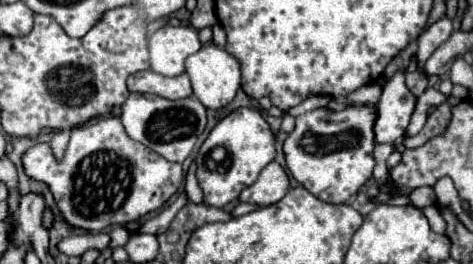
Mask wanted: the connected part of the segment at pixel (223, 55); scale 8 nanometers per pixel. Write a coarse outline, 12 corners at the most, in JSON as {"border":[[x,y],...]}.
{"border":[[204,45],[186,59],[194,97],[226,107],[240,89],[240,63]]}

